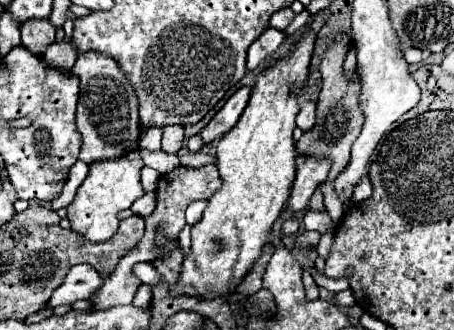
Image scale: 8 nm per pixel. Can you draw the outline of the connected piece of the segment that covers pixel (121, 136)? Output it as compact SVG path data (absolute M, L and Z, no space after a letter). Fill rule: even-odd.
M86 51L78 55L72 69L80 77L80 101L76 111L76 127L82 133L80 159L84 163L90 165L96 161L114 161L136 151L140 153L144 165L156 169L160 175L166 175L172 169L180 167L180 161L174 153L166 153L162 149L150 151L140 147L138 95L114 57L104 55L100 51Z

